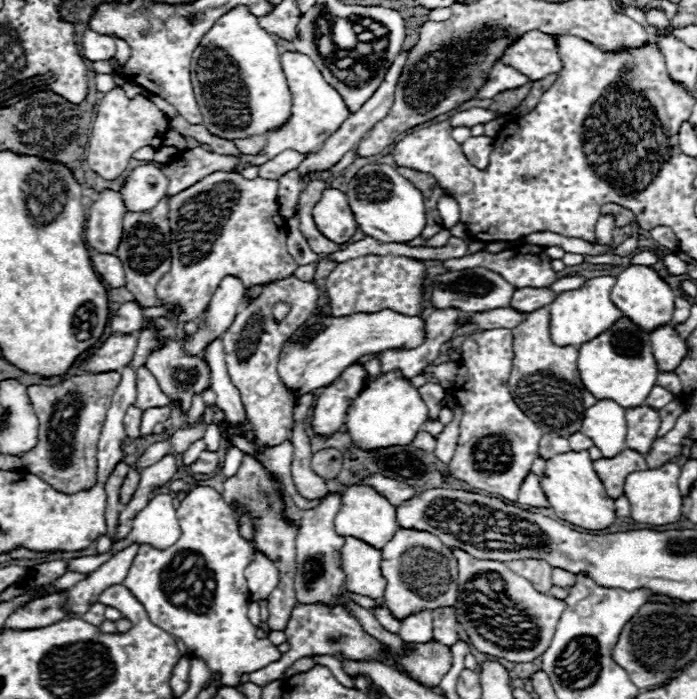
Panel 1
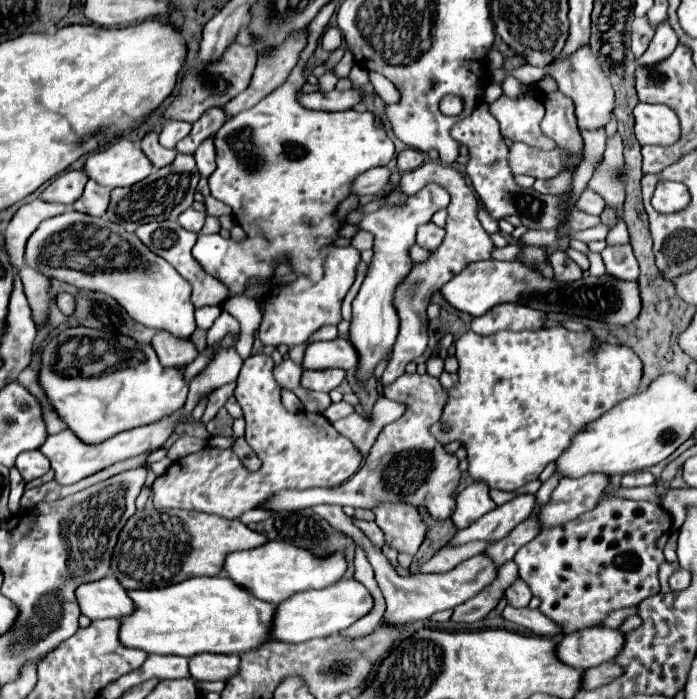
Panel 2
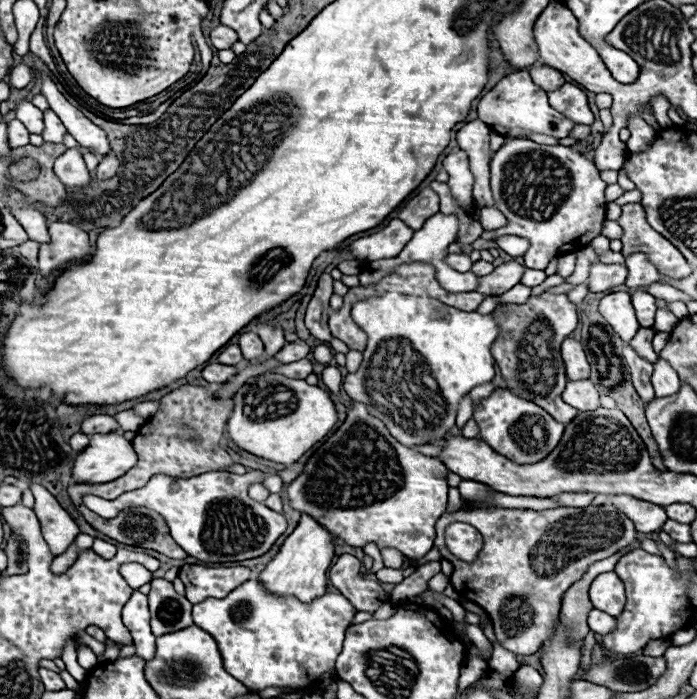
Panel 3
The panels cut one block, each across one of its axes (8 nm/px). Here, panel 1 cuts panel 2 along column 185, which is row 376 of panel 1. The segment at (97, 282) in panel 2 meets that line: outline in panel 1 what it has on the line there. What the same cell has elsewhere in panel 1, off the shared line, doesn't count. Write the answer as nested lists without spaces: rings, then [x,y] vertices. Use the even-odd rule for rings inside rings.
[[[382,310],[374,314],[354,314],[344,318],[334,316],[310,316],[284,344],[278,358],[278,376],[284,386],[296,396],[310,394],[318,388],[334,382],[350,364],[364,354],[384,352],[392,348],[414,348],[424,338],[424,320],[418,316],[402,316],[394,310]]]

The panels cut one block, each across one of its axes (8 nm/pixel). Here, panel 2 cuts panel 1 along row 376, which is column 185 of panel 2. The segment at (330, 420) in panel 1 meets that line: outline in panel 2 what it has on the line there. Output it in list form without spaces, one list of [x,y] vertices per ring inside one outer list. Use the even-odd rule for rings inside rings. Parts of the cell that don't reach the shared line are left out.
[[[158,332],[152,340],[152,346],[160,358],[160,364],[164,366],[184,368],[198,356],[192,340],[178,340],[176,336],[170,336],[170,332]]]

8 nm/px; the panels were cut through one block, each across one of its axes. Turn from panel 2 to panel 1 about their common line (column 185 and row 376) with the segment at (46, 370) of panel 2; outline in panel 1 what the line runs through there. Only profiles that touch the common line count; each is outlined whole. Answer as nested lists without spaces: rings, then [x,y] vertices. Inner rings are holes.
[[[394,370],[378,376],[376,380],[370,380],[360,392],[360,396],[350,402],[346,414],[346,428],[358,448],[374,450],[410,444],[426,420],[428,408],[422,402],[418,388],[414,388],[408,378],[402,378],[400,370]]]

